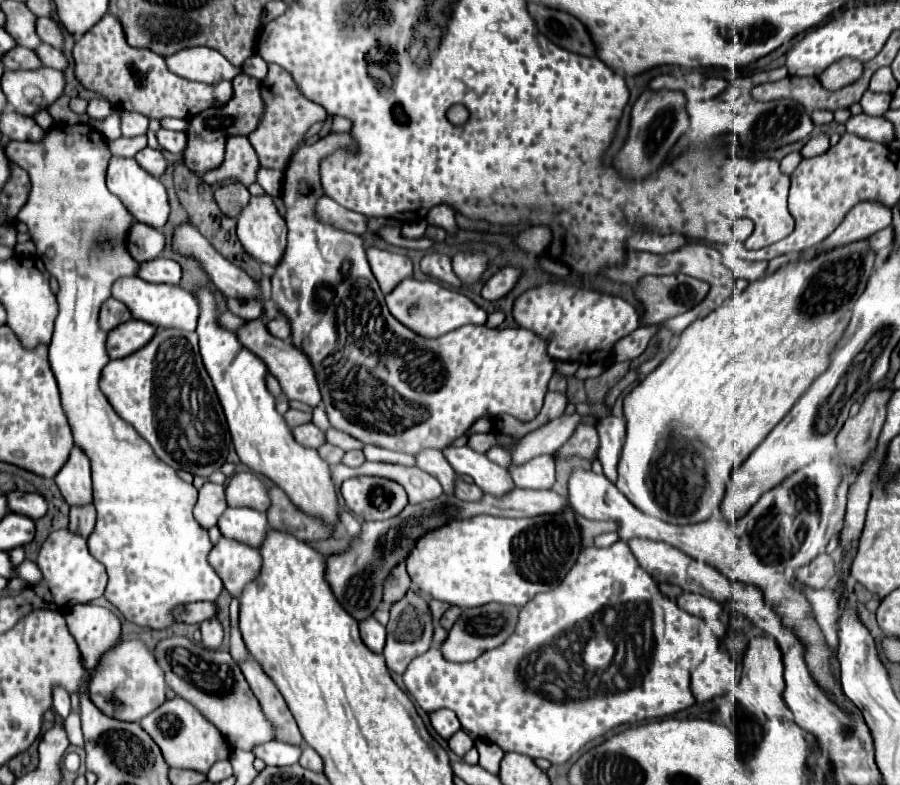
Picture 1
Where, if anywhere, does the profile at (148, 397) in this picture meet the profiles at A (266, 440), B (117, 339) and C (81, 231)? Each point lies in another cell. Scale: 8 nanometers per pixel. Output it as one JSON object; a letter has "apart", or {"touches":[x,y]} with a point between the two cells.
{"A":{"touches":[214,389]},"B":{"touches":[137,350]},"C":{"touches":[129,423]}}

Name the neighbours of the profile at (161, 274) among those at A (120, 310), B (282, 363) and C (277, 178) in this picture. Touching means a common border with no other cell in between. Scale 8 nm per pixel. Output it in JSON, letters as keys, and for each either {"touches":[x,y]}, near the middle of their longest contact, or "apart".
{"A":"apart","B":"apart","C":"apart"}

